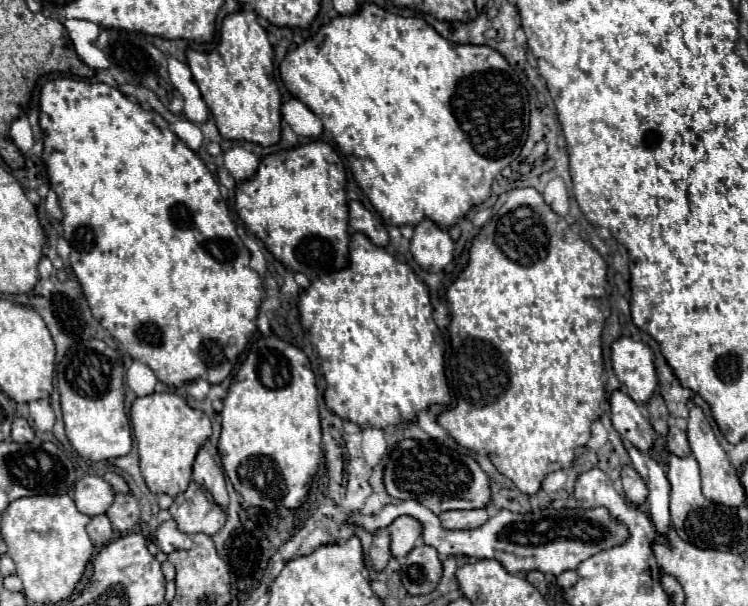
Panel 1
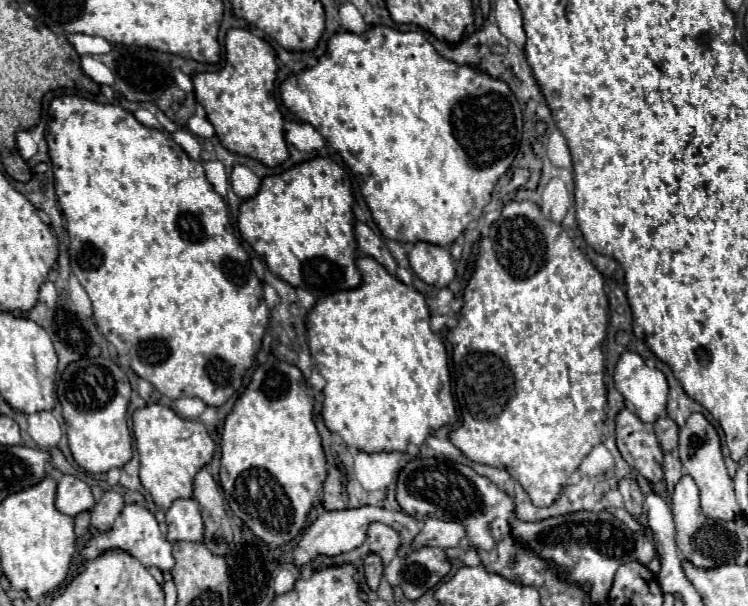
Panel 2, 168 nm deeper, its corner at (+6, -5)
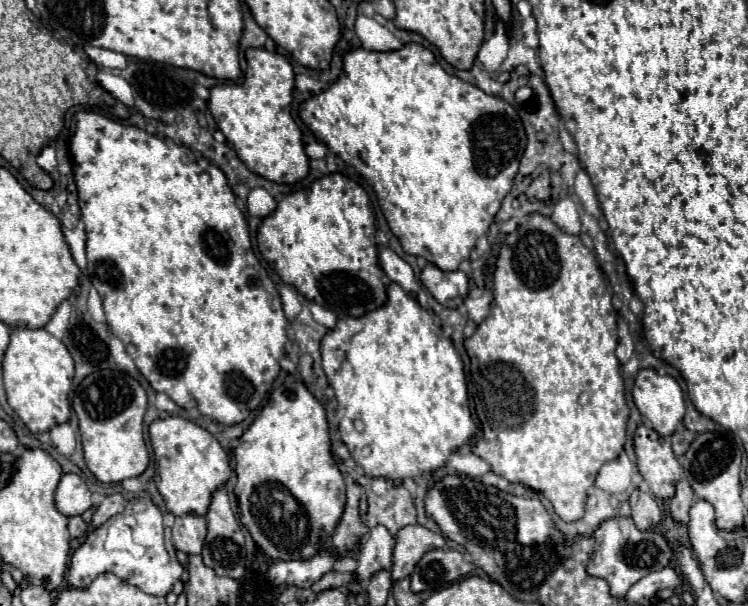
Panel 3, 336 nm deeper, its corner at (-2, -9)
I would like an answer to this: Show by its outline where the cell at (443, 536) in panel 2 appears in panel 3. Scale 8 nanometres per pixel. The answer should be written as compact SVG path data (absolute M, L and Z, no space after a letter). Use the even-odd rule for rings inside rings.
M420 524L404 526L396 534L394 554L392 554L392 580L402 580L410 576L418 560L430 550L430 548L444 548L446 542L440 534L434 534L426 530Z

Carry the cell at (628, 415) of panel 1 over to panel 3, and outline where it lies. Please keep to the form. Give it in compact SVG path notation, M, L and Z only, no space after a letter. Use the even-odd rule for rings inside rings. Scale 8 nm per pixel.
M642 424L634 434L634 450L638 470L650 486L650 492L660 500L672 498L674 488L682 478L682 468L672 452L670 440Z

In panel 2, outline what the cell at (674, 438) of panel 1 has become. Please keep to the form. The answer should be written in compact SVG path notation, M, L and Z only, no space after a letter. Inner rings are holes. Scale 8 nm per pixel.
M666 452L664 454L664 478L666 478L666 484L668 484L668 490L672 492L674 490L674 484L682 478L682 464L680 464L680 458L674 454L674 452Z

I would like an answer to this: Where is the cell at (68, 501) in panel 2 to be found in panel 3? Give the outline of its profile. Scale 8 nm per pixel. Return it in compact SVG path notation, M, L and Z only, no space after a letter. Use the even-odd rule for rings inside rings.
M64 474L56 488L56 508L64 516L78 516L92 506L92 494L78 474Z

